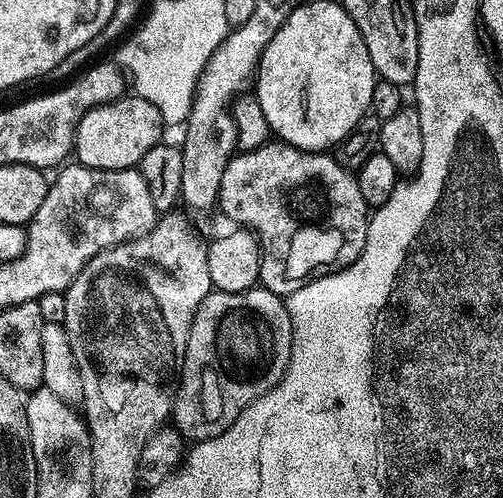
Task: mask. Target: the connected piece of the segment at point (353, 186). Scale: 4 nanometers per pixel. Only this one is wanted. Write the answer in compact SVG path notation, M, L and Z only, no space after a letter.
M280 139L270 140L249 153L238 152L227 163L227 171L223 171L219 209L222 209L231 220L237 221L233 223L252 231L253 223L261 225L271 219L269 215L273 213L273 193L289 193L287 189L293 187L305 189L297 197L319 195L323 197L323 201L339 203L339 207L323 207L323 211L325 209L329 211L327 215L329 219L335 221L335 217L339 217L339 227L335 229L333 223L329 223L329 227L319 229L323 263L307 263L305 271L311 273L319 269L319 276L321 271L340 273L363 251L371 207L359 192L356 176L350 170L344 169L336 156L325 151L297 149L294 145L287 145Z

